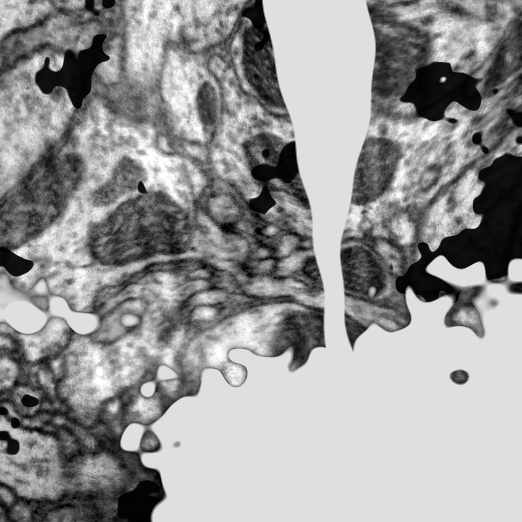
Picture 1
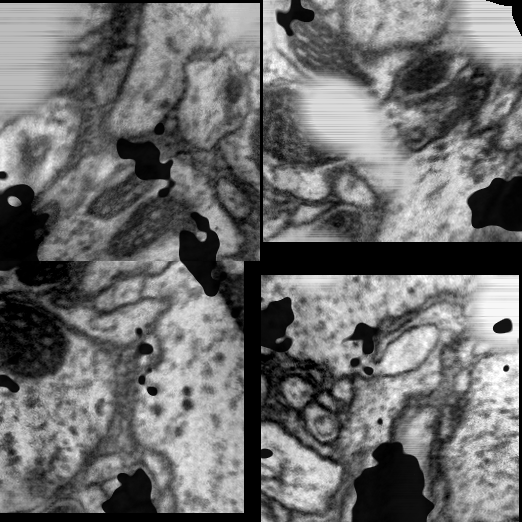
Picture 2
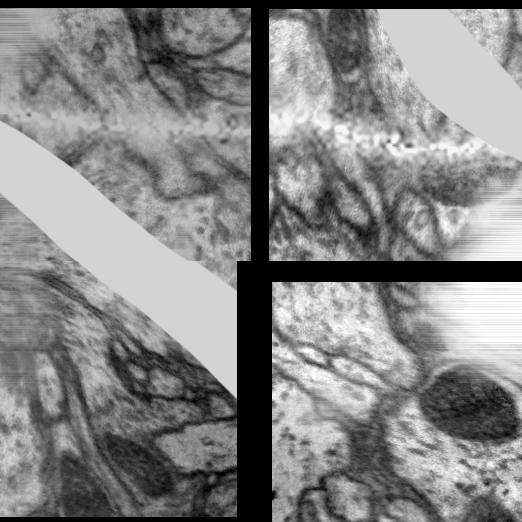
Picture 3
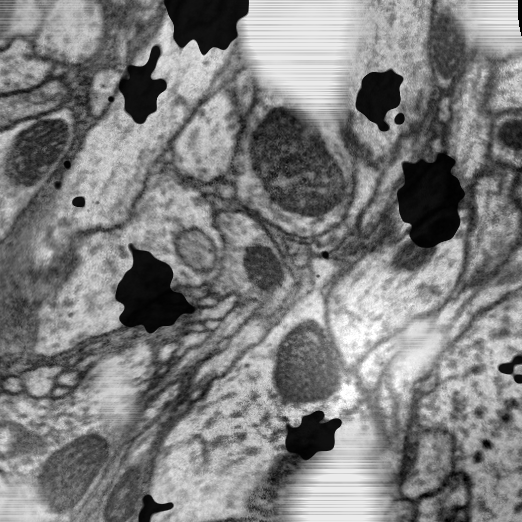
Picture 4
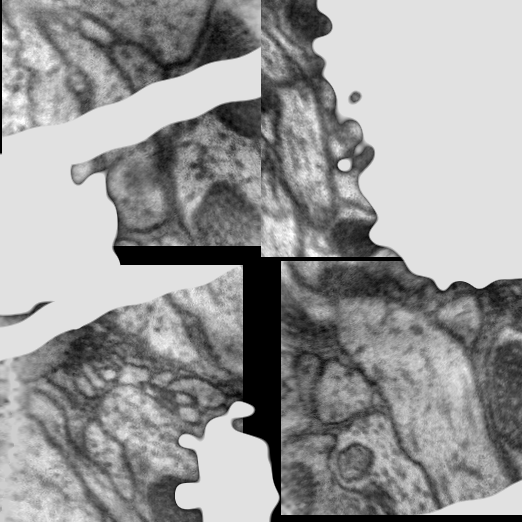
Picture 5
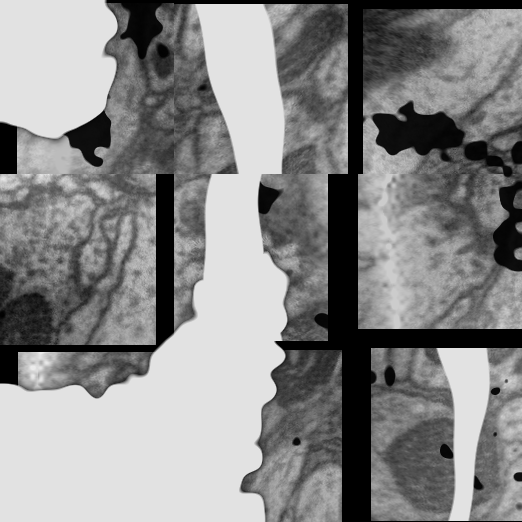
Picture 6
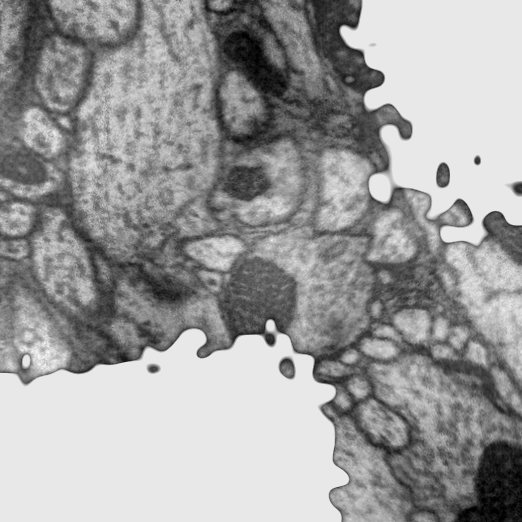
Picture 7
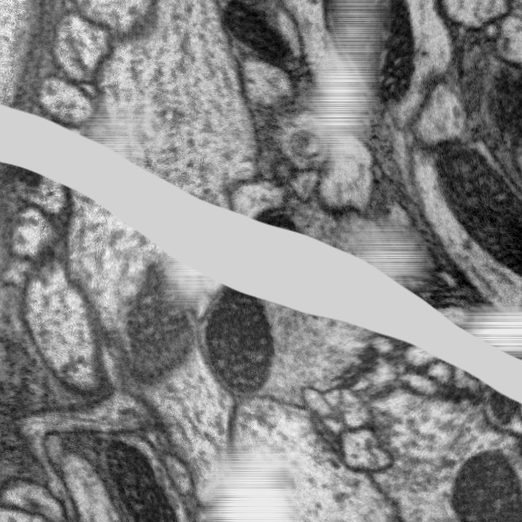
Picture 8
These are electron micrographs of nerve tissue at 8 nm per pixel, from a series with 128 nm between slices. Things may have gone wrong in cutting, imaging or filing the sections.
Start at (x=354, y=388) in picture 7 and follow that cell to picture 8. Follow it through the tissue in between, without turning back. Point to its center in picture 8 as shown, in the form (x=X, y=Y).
(x=354, y=414)

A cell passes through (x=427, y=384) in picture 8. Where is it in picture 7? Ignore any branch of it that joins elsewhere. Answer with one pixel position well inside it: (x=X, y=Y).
(x=382, y=331)

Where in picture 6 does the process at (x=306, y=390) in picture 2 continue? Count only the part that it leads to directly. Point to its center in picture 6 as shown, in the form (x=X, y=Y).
(x=8, y=182)

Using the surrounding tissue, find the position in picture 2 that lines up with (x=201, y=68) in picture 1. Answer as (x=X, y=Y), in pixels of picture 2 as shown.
(x=229, y=50)

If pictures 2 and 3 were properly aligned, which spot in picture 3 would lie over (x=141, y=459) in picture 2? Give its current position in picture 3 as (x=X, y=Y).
(x=345, y=487)

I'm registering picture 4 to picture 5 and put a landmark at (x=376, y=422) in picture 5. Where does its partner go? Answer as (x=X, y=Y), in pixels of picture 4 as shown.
(x=165, y=193)

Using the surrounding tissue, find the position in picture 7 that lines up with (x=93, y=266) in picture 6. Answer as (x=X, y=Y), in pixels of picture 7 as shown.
(x=388, y=439)

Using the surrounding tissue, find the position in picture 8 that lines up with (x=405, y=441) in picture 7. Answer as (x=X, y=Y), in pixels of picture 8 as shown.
(x=383, y=464)

